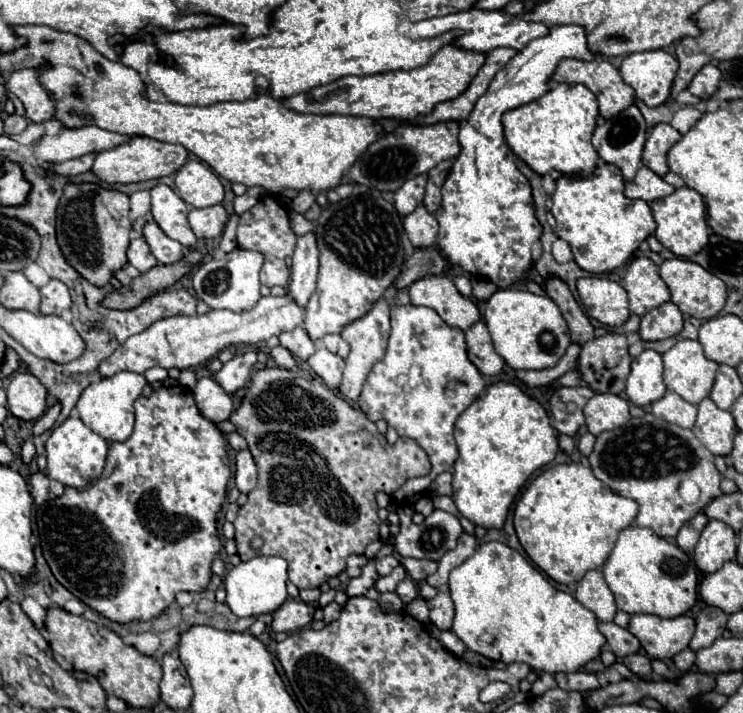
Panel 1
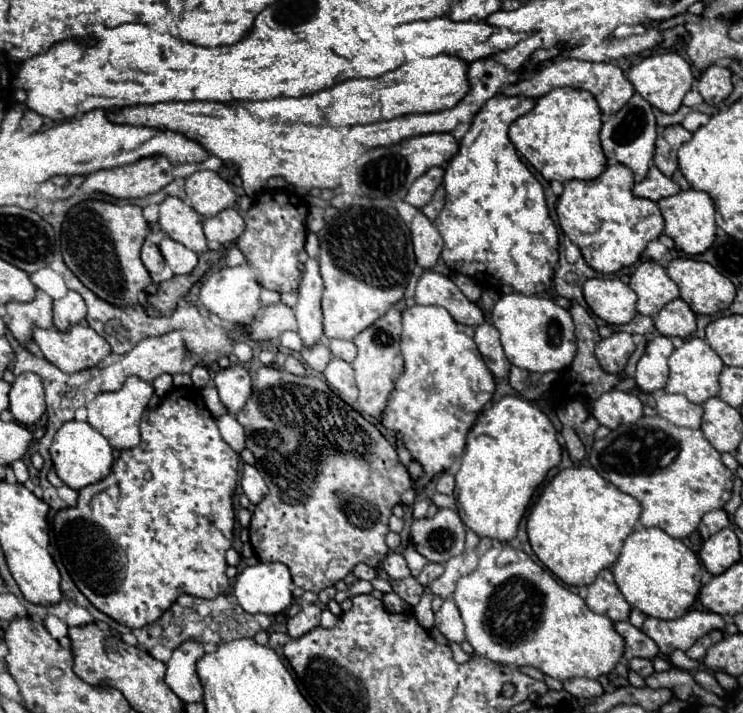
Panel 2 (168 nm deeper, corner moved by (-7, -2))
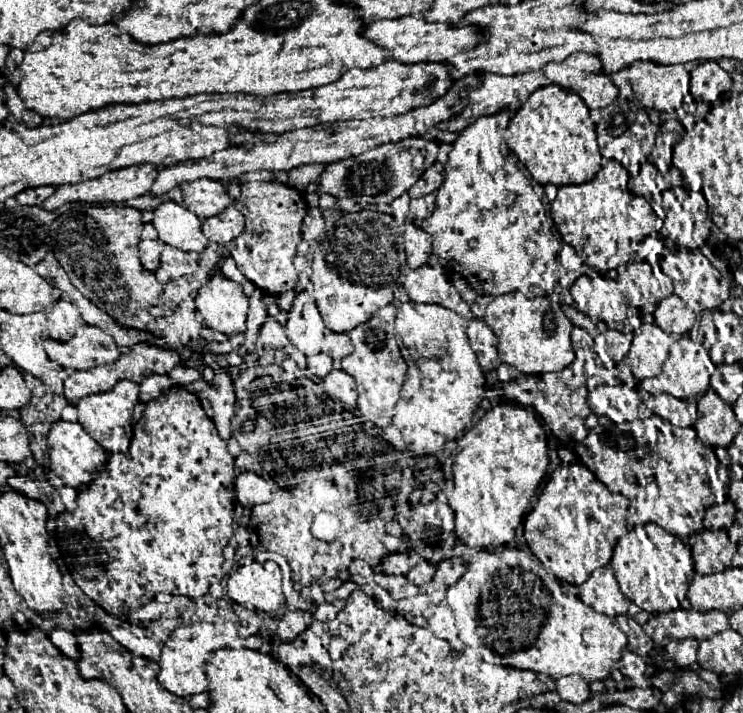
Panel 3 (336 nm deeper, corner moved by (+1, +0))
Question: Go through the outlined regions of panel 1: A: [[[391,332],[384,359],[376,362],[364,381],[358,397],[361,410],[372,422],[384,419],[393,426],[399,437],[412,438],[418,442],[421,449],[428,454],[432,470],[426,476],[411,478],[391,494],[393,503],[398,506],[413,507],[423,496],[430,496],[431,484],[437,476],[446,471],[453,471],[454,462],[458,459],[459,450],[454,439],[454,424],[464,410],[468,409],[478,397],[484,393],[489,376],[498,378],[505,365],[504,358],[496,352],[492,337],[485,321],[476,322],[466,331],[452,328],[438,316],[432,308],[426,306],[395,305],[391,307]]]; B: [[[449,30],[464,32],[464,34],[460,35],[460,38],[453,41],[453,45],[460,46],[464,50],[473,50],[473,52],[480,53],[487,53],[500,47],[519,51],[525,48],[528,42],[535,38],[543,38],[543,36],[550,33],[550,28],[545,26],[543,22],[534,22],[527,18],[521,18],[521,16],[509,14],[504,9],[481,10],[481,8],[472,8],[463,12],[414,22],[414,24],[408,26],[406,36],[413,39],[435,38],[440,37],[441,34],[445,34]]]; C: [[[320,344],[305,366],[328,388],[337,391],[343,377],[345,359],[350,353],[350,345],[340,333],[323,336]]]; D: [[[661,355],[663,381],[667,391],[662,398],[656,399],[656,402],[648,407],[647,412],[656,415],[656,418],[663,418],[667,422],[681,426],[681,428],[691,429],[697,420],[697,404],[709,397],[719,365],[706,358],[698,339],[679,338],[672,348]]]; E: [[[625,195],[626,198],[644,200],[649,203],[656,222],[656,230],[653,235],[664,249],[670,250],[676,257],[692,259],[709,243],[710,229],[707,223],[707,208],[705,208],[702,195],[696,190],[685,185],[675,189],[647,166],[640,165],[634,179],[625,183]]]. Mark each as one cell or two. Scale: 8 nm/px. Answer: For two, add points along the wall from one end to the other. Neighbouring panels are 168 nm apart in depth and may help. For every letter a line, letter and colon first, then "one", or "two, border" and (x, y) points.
A: two, border (465, 331), (464, 343), (467, 358), (487, 378)
B: one
C: two, border (321, 345), (333, 352), (344, 359)
D: two, border (667, 391), (673, 391), (696, 405)
E: two, border (674, 188), (668, 195), (654, 199), (649, 203)

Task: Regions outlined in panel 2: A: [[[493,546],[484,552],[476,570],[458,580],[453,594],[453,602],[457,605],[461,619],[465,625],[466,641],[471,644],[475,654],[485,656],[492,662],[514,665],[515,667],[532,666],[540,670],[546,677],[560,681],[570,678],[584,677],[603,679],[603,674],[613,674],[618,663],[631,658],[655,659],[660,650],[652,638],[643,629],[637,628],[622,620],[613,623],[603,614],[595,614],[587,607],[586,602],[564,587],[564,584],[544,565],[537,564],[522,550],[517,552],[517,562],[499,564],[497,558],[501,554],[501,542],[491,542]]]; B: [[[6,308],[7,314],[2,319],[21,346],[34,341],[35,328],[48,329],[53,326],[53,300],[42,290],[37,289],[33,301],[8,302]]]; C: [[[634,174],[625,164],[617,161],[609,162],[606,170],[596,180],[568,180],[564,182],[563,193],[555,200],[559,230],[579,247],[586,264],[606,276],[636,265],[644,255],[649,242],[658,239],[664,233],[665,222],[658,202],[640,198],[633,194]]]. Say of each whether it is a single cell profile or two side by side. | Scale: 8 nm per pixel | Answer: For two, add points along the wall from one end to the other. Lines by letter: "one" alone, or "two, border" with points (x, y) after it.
A: two, border (614, 623), (614, 629), (623, 639), (624, 658)
B: one
C: one

